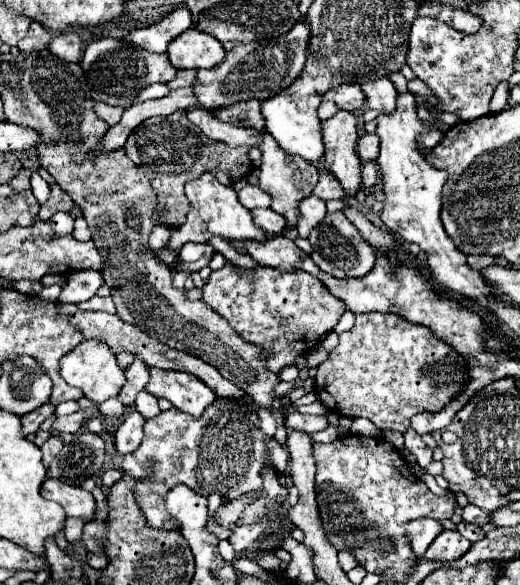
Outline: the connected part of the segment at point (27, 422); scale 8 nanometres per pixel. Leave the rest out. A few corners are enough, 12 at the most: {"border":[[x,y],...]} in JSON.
{"border":[[50,402],[38,410],[24,414],[22,434],[38,432],[48,416],[54,414],[54,406]]}

